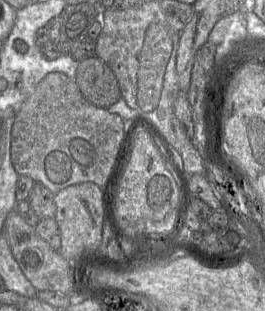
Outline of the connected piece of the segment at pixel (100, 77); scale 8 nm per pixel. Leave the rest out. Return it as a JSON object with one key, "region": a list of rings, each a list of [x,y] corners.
{"region":[[[96,56],[78,63],[75,83],[84,99],[98,108],[107,109],[120,98],[115,75]]]}

